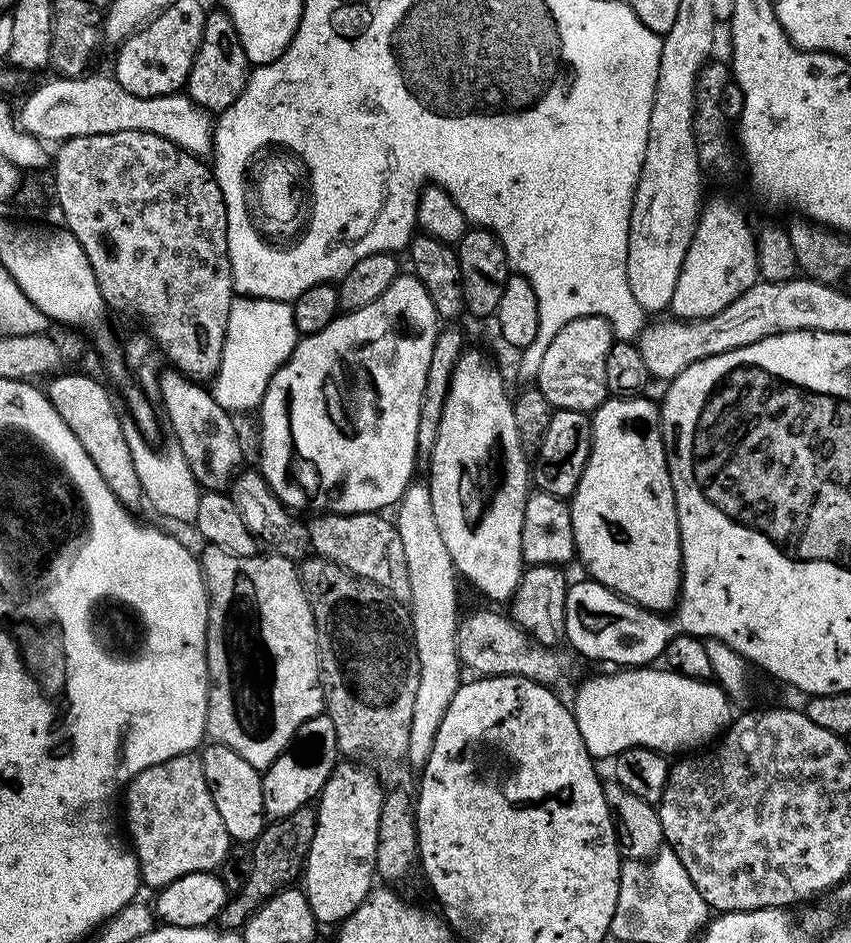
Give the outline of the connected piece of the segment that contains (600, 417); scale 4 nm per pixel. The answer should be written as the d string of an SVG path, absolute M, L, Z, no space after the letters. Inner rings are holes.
M609 398L596 409L591 417L592 449L588 455L586 466L582 470L582 478L578 482L576 493L570 498L572 525L574 526L574 538L576 539L576 556L588 567L587 575L591 579L598 581L599 584L605 584L609 590L618 593L634 604L639 604L641 608L664 614L667 613L667 608L668 611L675 609L682 583L680 527L678 526L678 514L676 513L676 495L672 485L672 475L668 473L668 454L664 450L664 439L660 433L660 409L655 403L651 404L648 400L636 399L640 398Z

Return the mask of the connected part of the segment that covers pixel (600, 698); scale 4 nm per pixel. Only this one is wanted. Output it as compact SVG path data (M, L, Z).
M664 666L604 671L608 672L590 677L577 690L576 704L574 703L574 715L578 730L582 734L582 742L586 742L586 750L593 758L615 758L628 748L653 748L655 752L665 754L684 754L689 750L700 750L709 742L715 741L734 719L732 704L728 701L731 700L729 693L712 680L686 678Z

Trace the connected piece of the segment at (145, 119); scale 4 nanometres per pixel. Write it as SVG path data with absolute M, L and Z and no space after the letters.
M111 75L83 78L55 78L40 84L18 108L18 124L45 142L63 142L75 136L110 134L118 130L142 130L173 140L182 150L201 158L212 151L213 121L187 94L142 98L122 90Z

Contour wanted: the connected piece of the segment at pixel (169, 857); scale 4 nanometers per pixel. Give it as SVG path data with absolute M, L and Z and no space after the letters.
M187 752L166 762L158 762L158 766L150 766L142 770L142 774L135 776L122 796L122 816L123 819L124 816L128 819L126 832L130 837L130 847L136 853L136 862L140 866L141 881L147 887L149 884L152 890L165 888L170 882L186 874L216 872L219 864L228 856L230 837L226 826L222 826L218 806L214 806L214 798L210 794L210 786L206 782L202 762L196 752Z

